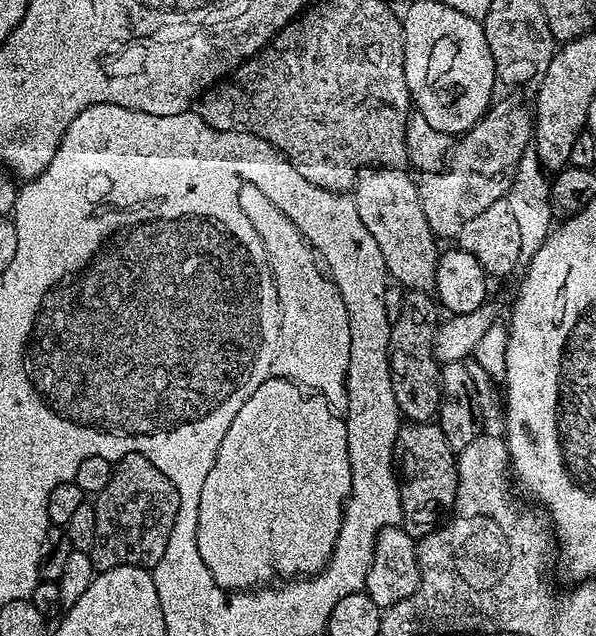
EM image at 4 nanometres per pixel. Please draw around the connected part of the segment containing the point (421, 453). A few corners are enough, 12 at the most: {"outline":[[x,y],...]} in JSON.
{"outline":[[401,425],[402,529],[419,540],[456,505],[456,454],[439,425]]}

